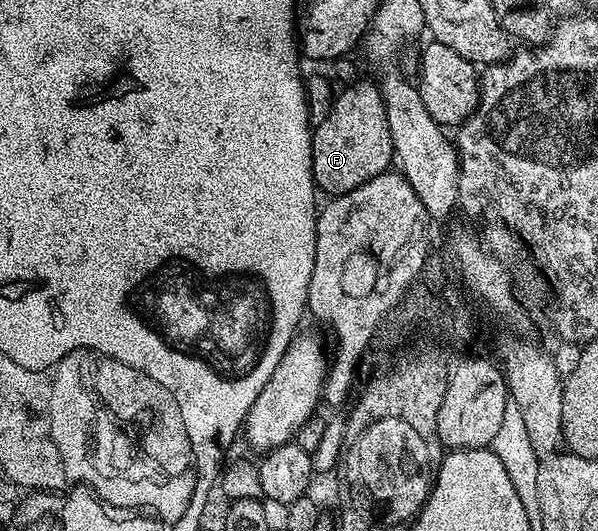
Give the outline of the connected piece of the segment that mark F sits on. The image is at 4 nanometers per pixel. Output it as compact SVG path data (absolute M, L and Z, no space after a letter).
M375 80L356 81L333 100L330 115L315 126L312 134L312 177L317 190L327 195L349 193L354 187L362 187L362 183L389 172L393 161L390 123L386 123L379 84Z

